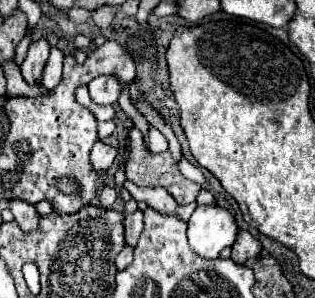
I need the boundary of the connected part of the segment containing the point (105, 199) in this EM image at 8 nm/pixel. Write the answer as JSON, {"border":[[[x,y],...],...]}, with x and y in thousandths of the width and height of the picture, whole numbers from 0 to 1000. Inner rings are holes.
{"border":[[[349,621],[324,628],[324,641],[317,641],[317,681],[324,681],[324,695],[349,701],[368,668],[375,668],[375,641],[362,628],[349,628]]]}

